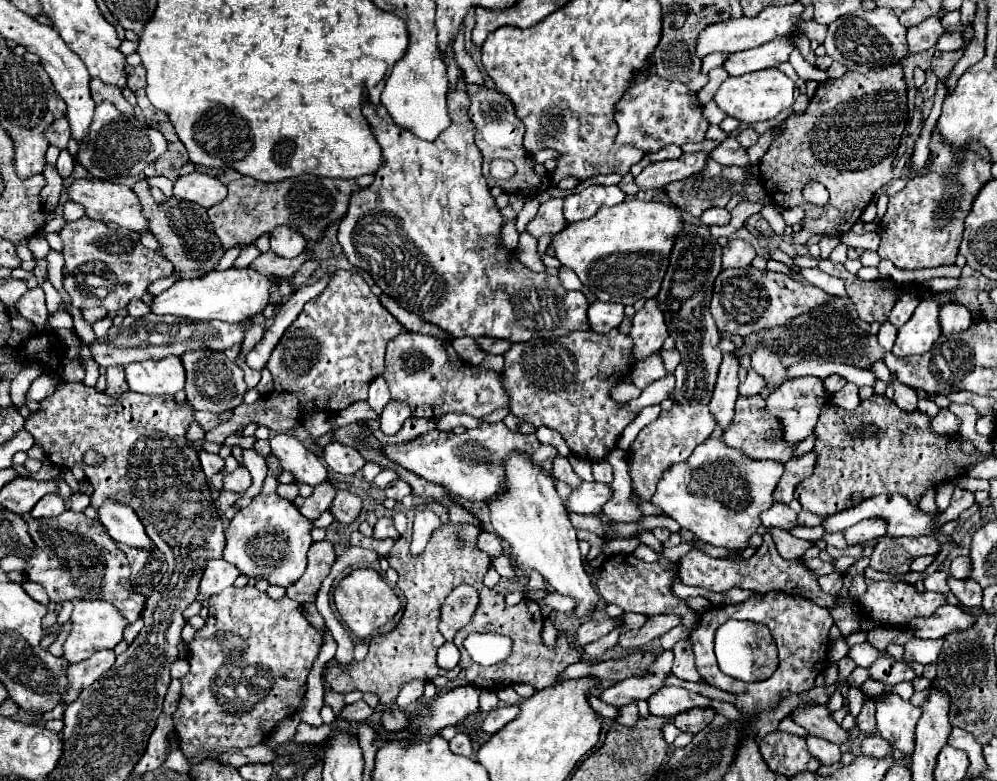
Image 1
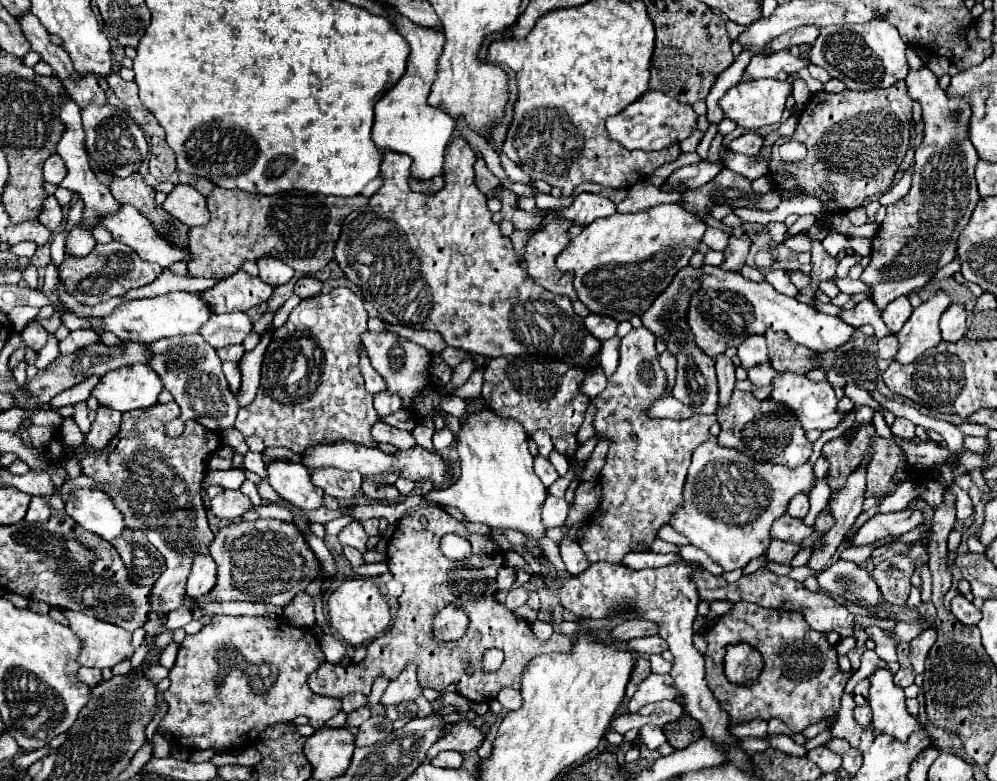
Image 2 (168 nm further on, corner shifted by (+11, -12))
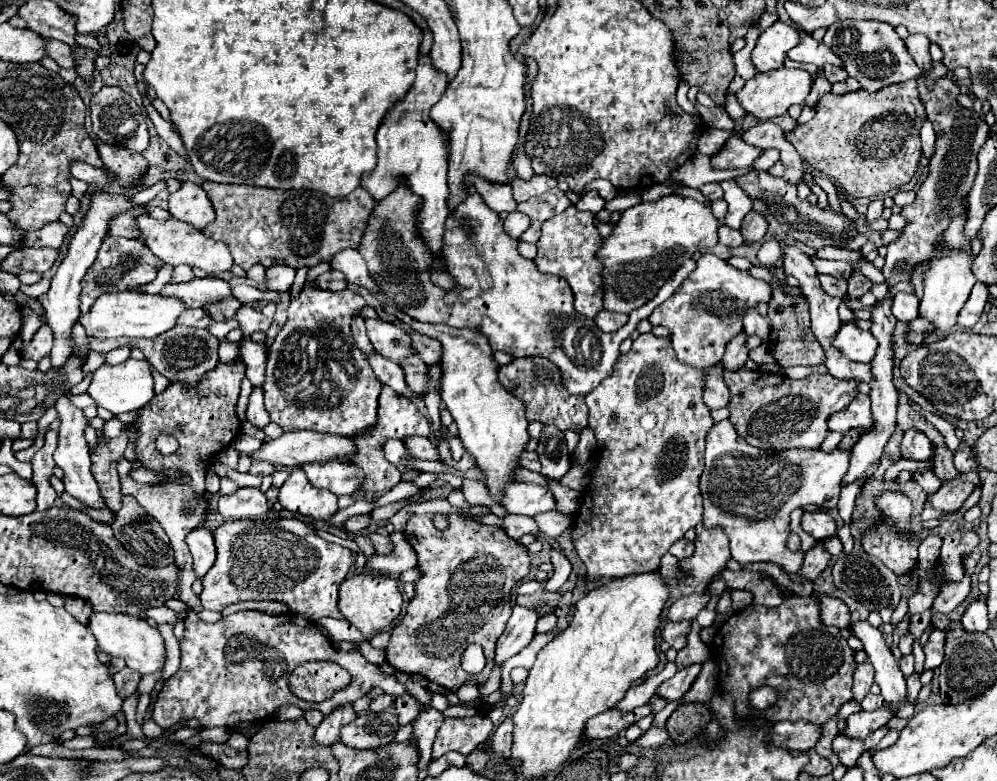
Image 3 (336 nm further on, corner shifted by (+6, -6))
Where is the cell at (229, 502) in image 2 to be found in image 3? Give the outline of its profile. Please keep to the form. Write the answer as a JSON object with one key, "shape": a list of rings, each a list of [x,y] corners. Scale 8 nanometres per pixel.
{"shape":[[[239,488],[231,496],[219,496],[219,514],[225,520],[259,518],[269,512],[267,498],[257,488]]]}

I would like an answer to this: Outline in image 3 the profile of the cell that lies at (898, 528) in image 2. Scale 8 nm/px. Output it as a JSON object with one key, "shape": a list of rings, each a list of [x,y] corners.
{"shape":[[[965,472],[961,476],[957,476],[957,480],[951,480],[951,482],[943,482],[941,490],[937,494],[931,494],[927,498],[927,502],[933,506],[933,508],[941,508],[941,510],[947,510],[947,512],[955,512],[963,506],[963,502],[969,498],[969,494],[981,486],[981,478],[979,478],[979,472]]]}

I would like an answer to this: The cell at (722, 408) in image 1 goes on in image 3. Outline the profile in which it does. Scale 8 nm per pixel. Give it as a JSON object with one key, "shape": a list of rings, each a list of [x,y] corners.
{"shape":[[[741,332],[741,334],[737,334],[729,344],[727,344],[727,350],[725,350],[725,356],[723,356],[723,366],[727,368],[727,370],[737,370],[737,368],[741,368],[745,362],[747,362],[747,358],[749,358],[749,348],[747,348],[747,344],[745,344],[745,340],[747,340],[747,336],[745,336],[745,332]]]}

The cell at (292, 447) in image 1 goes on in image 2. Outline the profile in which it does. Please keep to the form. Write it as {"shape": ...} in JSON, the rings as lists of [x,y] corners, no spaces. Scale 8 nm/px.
{"shape":[[[270,460],[266,464],[268,484],[288,502],[298,508],[314,510],[320,508],[324,490],[312,484],[310,470],[290,460]]]}

